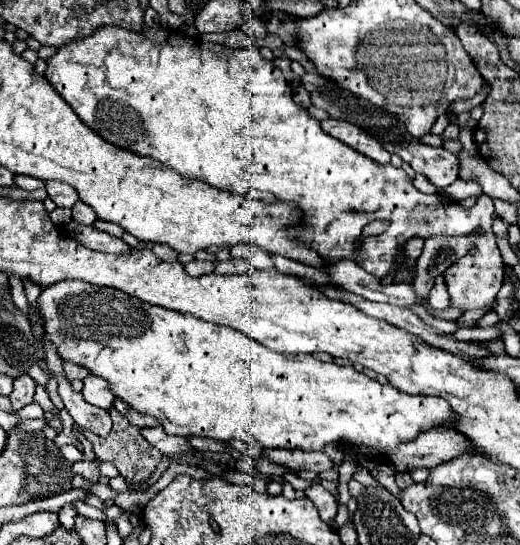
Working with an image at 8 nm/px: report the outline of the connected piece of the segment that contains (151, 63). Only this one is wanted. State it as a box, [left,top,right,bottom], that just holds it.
[45,26,503,310]

